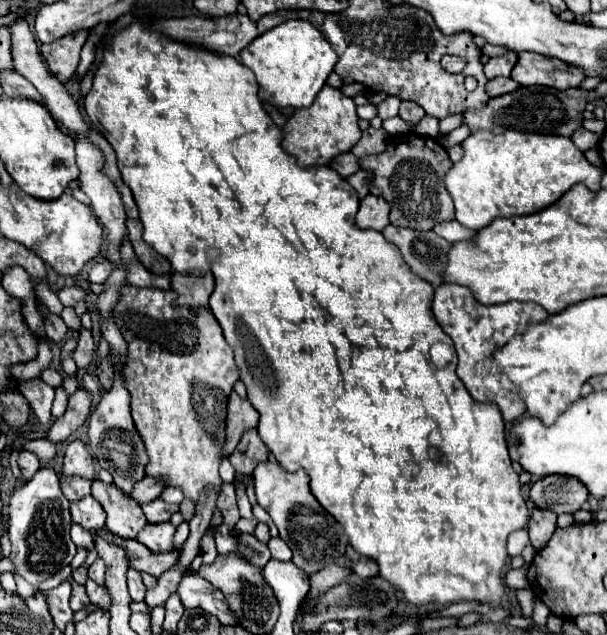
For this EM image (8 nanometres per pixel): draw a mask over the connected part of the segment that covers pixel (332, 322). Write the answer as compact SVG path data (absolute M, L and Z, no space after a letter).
M134 18L130 26L122 28L122 30L116 30L112 34L112 38L106 42L104 46L104 58L100 62L100 66L96 68L96 74L94 74L94 84L90 88L90 92L86 94L84 98L84 110L90 118L90 122L102 130L102 134L106 134L104 138L110 142L110 146L114 148L116 152L116 160L118 160L118 170L122 174L122 180L124 184L130 186L132 190L132 196L138 204L138 210L140 210L140 222L144 226L144 240L156 250L160 252L172 266L174 272L180 272L180 274L190 274L190 276L202 276L206 272L212 272L214 274L214 280L216 280L216 288L212 292L212 298L210 298L210 310L212 314L216 316L216 320L220 322L222 330L224 330L224 338L226 342L234 348L234 358L236 358L236 366L240 370L240 380L244 382L246 390L248 390L248 400L250 404L256 408L256 412L260 414L260 424L258 424L258 434L260 438L264 440L264 444L270 448L270 452L274 454L274 458L280 462L280 466L288 472L294 472L294 468L304 468L310 476L310 488L312 488L312 494L320 500L322 508L326 512L330 512L338 522L344 524L346 528L346 534L350 538L350 544L352 548L362 554L362 556L368 556L368 558L374 558L380 566L380 576L386 576L386 580L390 580L392 584L396 584L406 600L410 600L412 604L442 604L442 606L448 606L452 602L460 602L460 600L480 600L482 606L480 606L480 614L486 614L490 610L490 602L500 602L502 596L504 596L504 584L502 584L502 566L506 564L508 560L508 554L506 554L506 536L514 530L520 530L526 526L528 522L528 510L526 510L526 502L522 498L522 492L520 492L520 482L518 482L518 474L512 470L512 462L510 462L510 456L508 456L508 448L506 448L506 440L504 440L504 420L502 420L502 414L498 410L496 404L490 404L490 402L474 402L474 398L468 394L466 386L462 384L462 380L458 380L456 376L456 366L454 366L454 360L450 366L446 368L438 368L432 364L430 360L430 346L434 342L444 342L444 330L438 326L438 322L434 320L434 314L432 314L432 296L434 296L434 288L430 282L422 280L420 276L416 276L410 266L404 264L404 258L402 254L398 252L398 248L394 244L390 244L382 232L378 230L360 230L354 222L354 216L358 212L358 194L354 192L354 188L338 174L334 172L332 168L328 166L316 166L316 168L300 168L296 164L296 158L290 156L280 140L282 140L282 130L272 122L272 118L266 114L260 98L258 98L258 84L256 84L256 78L254 74L244 66L240 64L238 58L234 56L228 56L228 54L216 54L216 52L210 52L210 50L204 50L204 48L194 48L190 44L182 44L178 40L170 40L168 36L160 34L158 30L152 30L152 26L148 26L148 20L144 18Z

